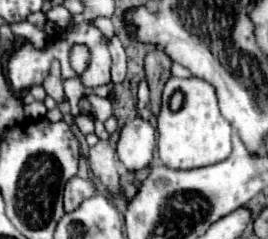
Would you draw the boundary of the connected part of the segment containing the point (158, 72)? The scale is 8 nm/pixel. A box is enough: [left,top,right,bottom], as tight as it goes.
[146,48,172,114]

